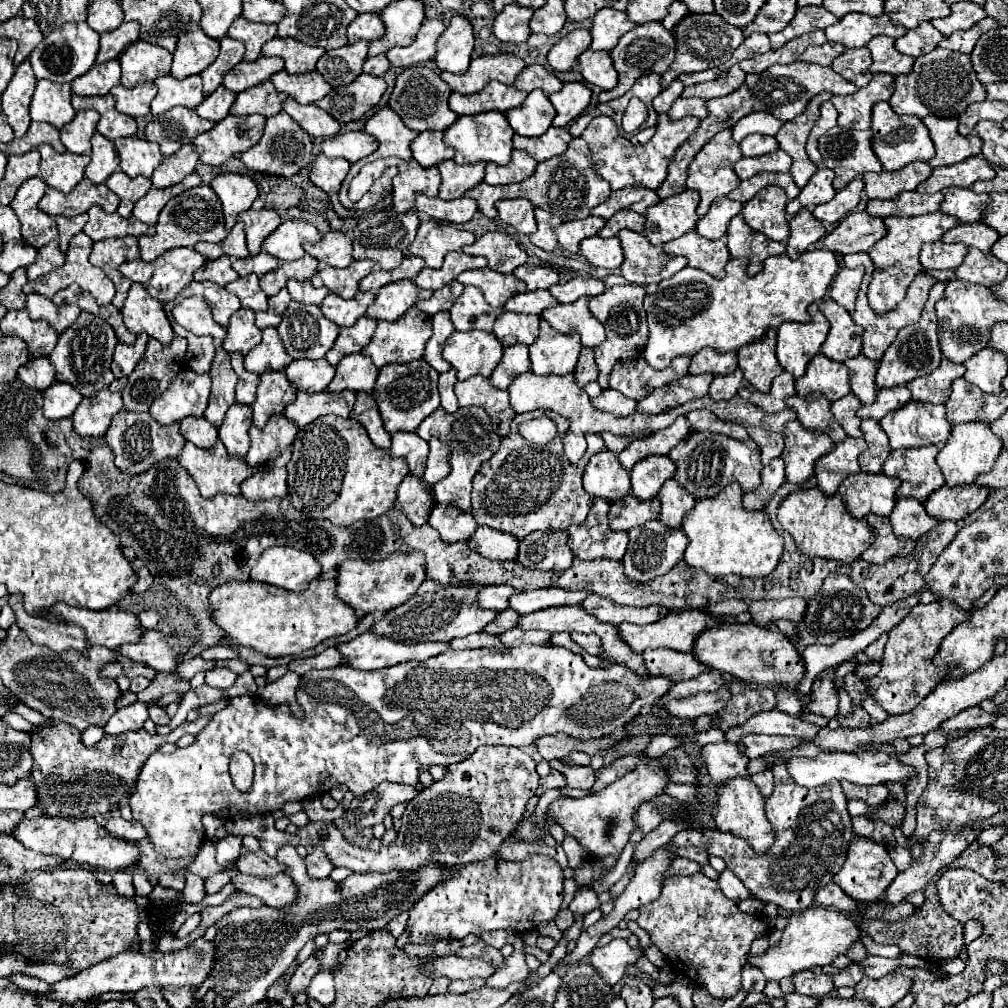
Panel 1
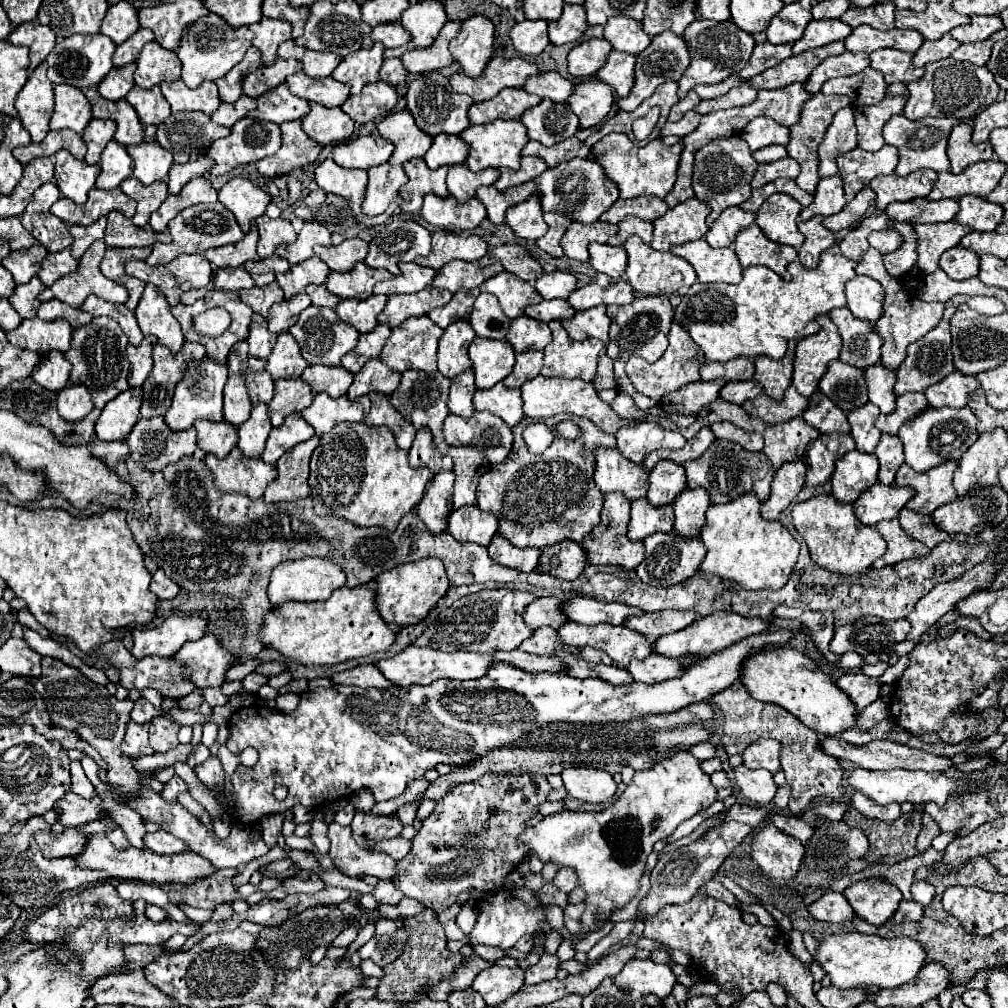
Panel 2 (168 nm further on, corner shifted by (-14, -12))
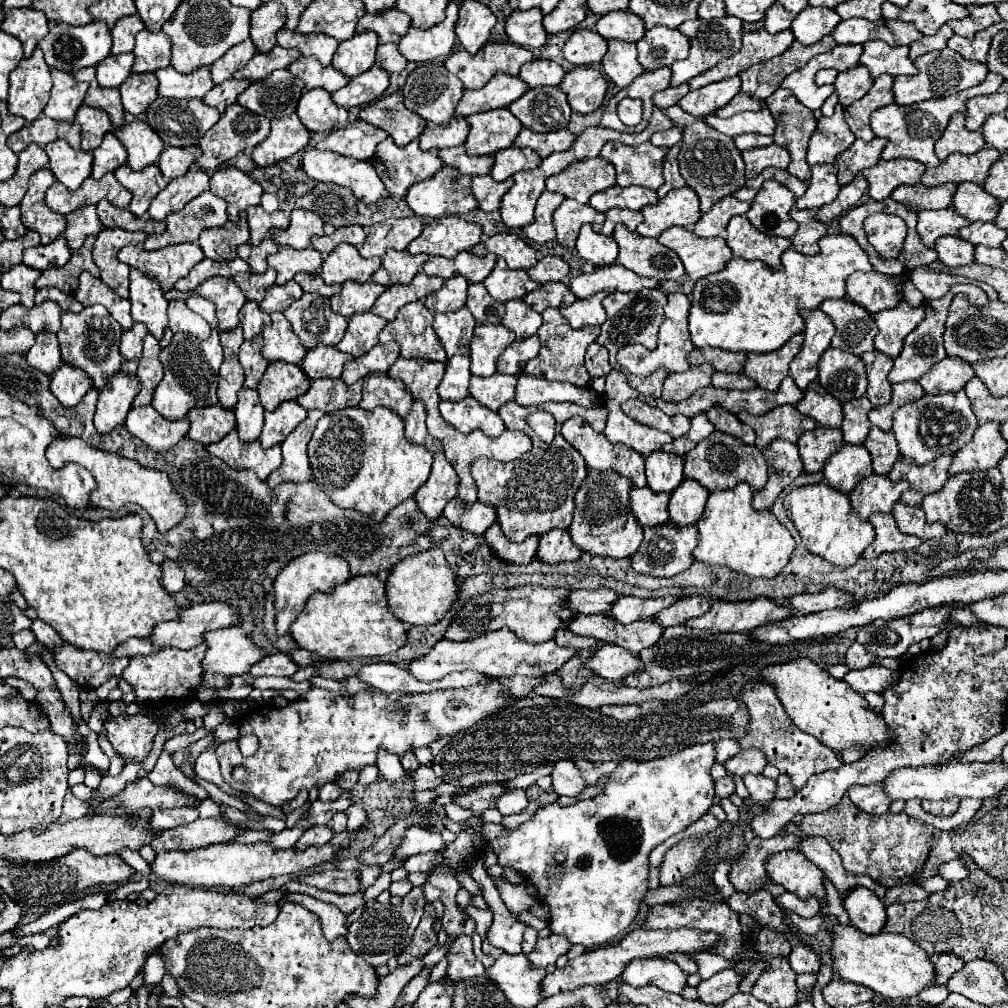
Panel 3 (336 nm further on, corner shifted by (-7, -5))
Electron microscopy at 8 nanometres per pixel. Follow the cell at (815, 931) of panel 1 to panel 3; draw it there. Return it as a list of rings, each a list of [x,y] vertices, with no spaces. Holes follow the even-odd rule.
[[[837,925],[829,953],[833,957],[833,971],[839,975],[839,979],[865,985],[875,993],[891,999],[915,997],[921,989],[929,987],[935,977],[933,963],[929,961],[925,949],[921,949],[905,935],[867,935],[853,925]]]

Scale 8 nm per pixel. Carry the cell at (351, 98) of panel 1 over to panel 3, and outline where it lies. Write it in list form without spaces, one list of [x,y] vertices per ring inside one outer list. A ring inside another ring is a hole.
[[[373,65],[369,71],[353,77],[343,89],[333,93],[333,101],[345,109],[373,103],[389,87],[389,73]]]

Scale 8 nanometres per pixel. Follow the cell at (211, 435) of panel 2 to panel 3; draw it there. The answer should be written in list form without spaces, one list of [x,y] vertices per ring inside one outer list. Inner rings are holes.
[[[219,405],[213,407],[199,407],[189,413],[191,429],[189,437],[203,445],[211,445],[221,441],[229,431],[235,429],[235,413],[227,411]]]

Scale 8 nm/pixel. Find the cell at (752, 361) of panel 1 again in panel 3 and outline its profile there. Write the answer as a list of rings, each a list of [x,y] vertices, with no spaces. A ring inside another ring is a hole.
[[[803,333],[793,335],[781,349],[771,353],[749,353],[745,361],[745,375],[767,391],[777,391],[779,383],[789,375],[789,363],[803,343]]]

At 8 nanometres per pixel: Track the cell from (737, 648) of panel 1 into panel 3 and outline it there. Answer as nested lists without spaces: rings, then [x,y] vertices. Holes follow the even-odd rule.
[[[807,657],[767,665],[761,669],[761,679],[775,687],[775,693],[793,723],[801,731],[817,737],[835,753],[841,753],[851,745],[871,749],[873,745],[885,745],[891,741],[891,731],[887,729],[881,713],[873,711],[865,697],[851,691],[845,681],[831,677],[823,667]]]

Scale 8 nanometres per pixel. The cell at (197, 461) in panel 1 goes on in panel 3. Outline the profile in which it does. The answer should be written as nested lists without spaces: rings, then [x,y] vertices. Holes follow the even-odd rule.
[[[231,431],[219,443],[209,445],[207,451],[237,471],[253,469],[261,481],[265,481],[269,477],[269,473],[281,465],[281,447],[279,445],[271,447],[271,449],[263,449],[259,445],[259,441],[241,445],[237,431]]]

